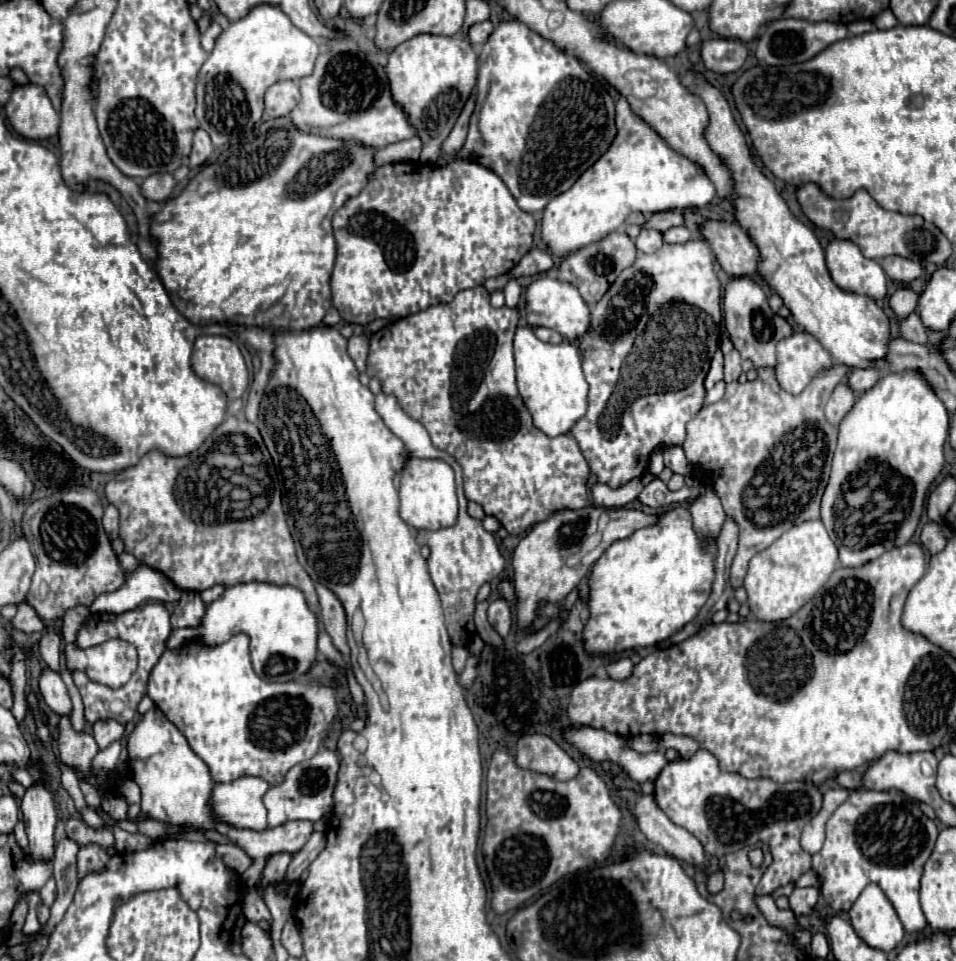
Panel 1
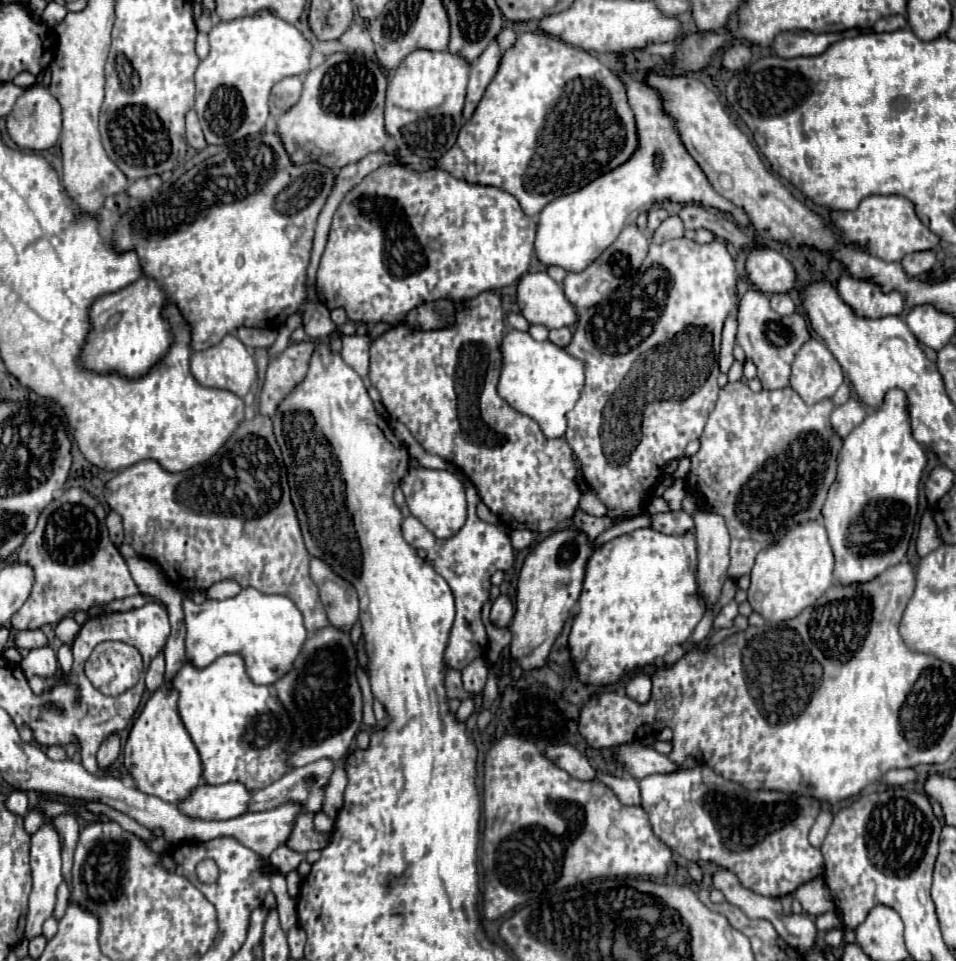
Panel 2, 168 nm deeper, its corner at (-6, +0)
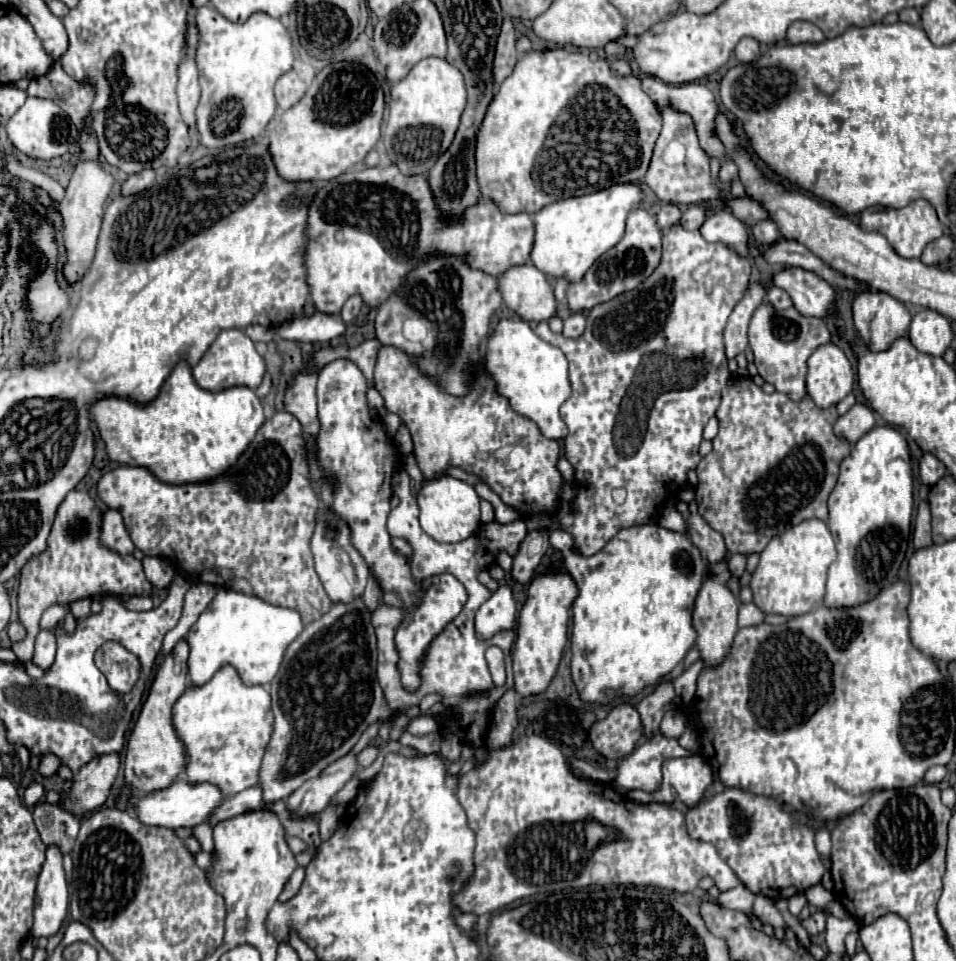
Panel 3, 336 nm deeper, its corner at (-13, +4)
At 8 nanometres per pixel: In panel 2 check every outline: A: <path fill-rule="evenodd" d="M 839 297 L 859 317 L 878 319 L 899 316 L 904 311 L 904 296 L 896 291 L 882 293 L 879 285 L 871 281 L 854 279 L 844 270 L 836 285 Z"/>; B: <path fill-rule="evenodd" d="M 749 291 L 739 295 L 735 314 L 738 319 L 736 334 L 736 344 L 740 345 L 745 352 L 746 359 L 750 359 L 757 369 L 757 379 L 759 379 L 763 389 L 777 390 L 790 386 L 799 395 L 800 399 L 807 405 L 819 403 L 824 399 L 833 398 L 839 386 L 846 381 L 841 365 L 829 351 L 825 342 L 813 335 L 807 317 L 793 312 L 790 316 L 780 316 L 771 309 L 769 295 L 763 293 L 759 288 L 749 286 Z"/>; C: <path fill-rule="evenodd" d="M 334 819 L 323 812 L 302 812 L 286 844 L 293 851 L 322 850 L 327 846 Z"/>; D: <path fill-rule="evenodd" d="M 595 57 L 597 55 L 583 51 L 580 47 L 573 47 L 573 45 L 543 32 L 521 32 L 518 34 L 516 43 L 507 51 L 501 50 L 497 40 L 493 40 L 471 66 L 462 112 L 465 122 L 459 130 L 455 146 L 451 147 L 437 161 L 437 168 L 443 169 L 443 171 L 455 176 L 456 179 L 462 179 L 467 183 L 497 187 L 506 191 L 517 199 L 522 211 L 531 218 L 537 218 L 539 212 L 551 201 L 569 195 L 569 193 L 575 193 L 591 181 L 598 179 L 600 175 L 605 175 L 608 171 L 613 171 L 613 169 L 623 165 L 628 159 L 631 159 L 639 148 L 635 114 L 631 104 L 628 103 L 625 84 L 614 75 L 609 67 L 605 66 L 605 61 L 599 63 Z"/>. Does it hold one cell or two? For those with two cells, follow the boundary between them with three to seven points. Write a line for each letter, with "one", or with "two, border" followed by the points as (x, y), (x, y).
A: one
B: two, border (814, 336), (796, 352), (792, 360), (789, 373), (790, 385)
C: two, border (316, 813), (313, 817), (313, 827), (328, 835)
D: two, border (504, 51), (496, 72), (486, 86), (472, 114), (465, 119)

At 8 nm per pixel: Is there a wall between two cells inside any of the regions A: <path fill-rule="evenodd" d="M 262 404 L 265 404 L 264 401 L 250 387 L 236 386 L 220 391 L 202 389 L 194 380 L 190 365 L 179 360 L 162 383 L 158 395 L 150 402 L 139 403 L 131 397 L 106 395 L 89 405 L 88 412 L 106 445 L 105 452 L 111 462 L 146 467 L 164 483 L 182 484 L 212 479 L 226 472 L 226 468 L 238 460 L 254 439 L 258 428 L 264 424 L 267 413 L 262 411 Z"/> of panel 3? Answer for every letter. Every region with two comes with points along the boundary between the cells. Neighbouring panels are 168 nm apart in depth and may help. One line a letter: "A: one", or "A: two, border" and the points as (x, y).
A: one

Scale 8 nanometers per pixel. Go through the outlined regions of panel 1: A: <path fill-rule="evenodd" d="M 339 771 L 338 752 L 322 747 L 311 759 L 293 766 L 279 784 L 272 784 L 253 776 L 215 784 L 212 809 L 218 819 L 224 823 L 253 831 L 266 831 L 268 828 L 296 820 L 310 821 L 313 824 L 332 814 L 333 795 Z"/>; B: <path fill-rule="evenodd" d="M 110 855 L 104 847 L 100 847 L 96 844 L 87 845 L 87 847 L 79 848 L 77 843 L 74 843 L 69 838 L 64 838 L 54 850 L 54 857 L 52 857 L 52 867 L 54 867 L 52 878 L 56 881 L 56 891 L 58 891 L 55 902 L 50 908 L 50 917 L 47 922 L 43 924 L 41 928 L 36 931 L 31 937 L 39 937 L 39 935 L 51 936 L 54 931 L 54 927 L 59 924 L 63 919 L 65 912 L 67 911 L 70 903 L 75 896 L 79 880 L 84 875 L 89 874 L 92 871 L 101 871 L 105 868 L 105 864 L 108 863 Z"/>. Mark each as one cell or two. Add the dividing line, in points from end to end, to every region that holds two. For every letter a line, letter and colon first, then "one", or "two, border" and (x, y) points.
A: two, border (274, 785), (262, 797), (267, 813), (268, 827)
B: two, border (80, 848), (76, 854), (76, 869), (79, 878)

